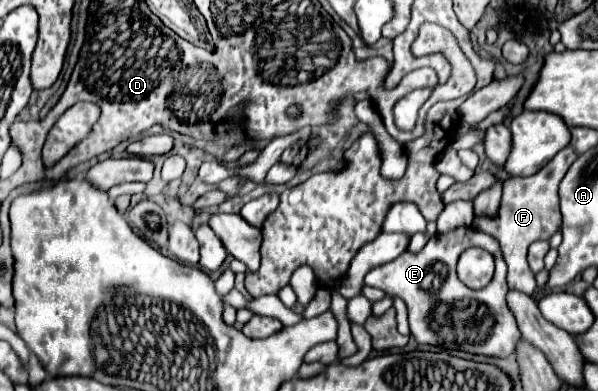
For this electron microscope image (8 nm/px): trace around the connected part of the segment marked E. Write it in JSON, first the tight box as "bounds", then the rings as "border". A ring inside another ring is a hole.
{"bounds":[366,226,520,356],"border":[[[462,226],[450,230],[446,234],[436,234],[428,240],[428,244],[418,252],[402,252],[396,260],[372,268],[366,278],[366,286],[374,286],[384,290],[388,296],[400,296],[408,306],[408,320],[410,320],[410,334],[420,344],[444,346],[448,350],[464,350],[472,354],[486,354],[486,356],[508,356],[516,350],[520,342],[520,330],[512,310],[508,308],[506,294],[506,262],[500,256],[500,248],[494,236],[476,230],[474,226]],[[478,246],[494,254],[496,258],[496,274],[492,282],[482,290],[466,288],[456,276],[456,262],[458,256],[470,248]],[[436,310],[444,312],[440,316],[432,316]]]}

